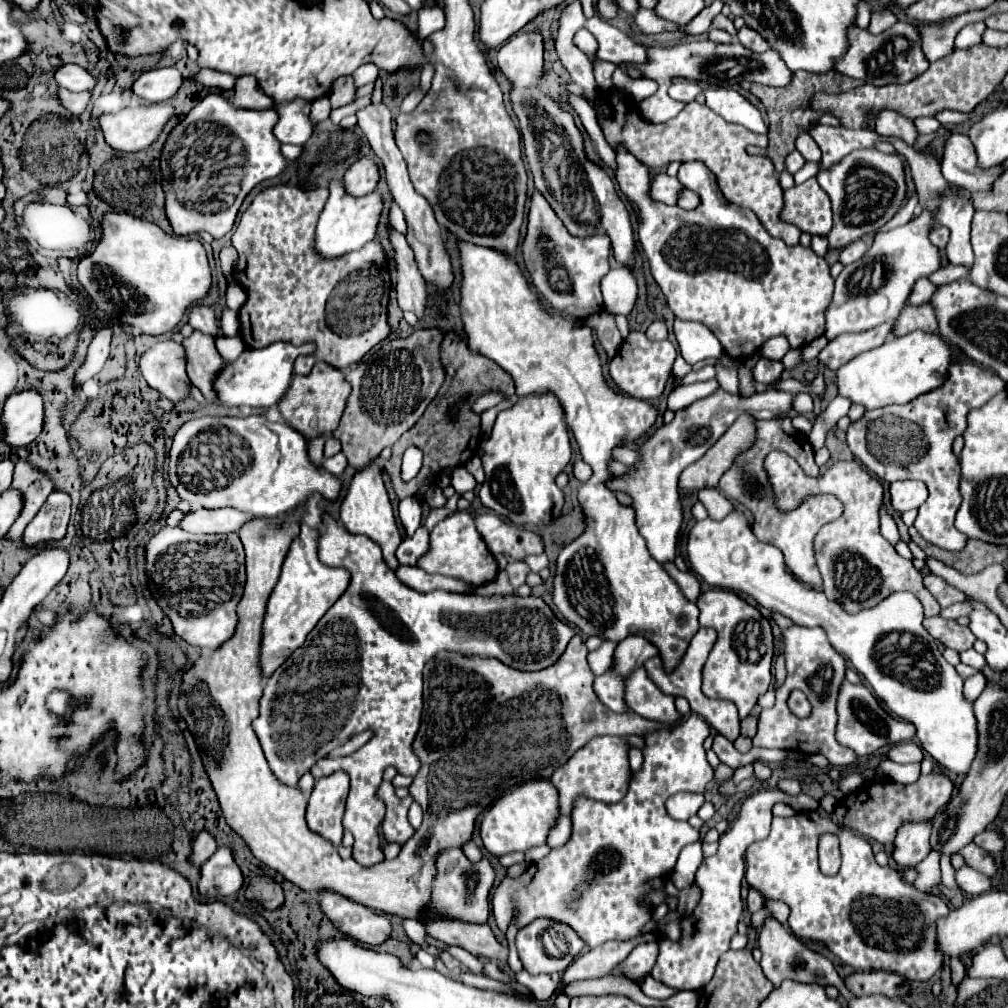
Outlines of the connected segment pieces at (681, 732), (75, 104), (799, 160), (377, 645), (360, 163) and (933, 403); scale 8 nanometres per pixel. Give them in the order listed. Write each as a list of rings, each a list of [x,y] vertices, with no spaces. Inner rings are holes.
[[[689,714],[685,722],[681,722],[675,730],[667,732],[653,732],[645,736],[645,748],[643,748],[643,770],[633,774],[631,786],[627,796],[617,802],[617,804],[605,804],[589,798],[577,798],[575,808],[573,808],[573,834],[571,840],[561,846],[553,848],[549,856],[543,860],[535,862],[529,866],[527,872],[523,872],[519,878],[505,878],[495,894],[493,894],[493,914],[497,920],[497,926],[501,932],[507,930],[513,914],[517,912],[517,924],[519,928],[527,926],[535,918],[547,916],[561,920],[569,924],[585,942],[589,948],[601,946],[601,942],[609,940],[629,940],[633,938],[641,926],[647,924],[647,914],[651,908],[643,908],[639,904],[639,898],[645,896],[641,894],[641,882],[637,880],[647,880],[647,878],[659,878],[665,876],[673,870],[677,856],[681,852],[681,846],[691,844],[693,840],[699,840],[699,830],[697,836],[693,836],[689,830],[695,830],[687,822],[673,820],[667,810],[665,802],[669,796],[677,792],[699,792],[703,794],[707,784],[713,780],[713,768],[709,766],[705,758],[705,748],[703,742],[711,734],[711,726],[697,714]]]
[[[59,88],[57,96],[61,98],[63,106],[67,110],[71,110],[73,114],[81,114],[87,108],[89,100],[91,100],[91,92],[79,92],[79,94],[75,94],[75,92],[69,92],[65,88]]]
[[[795,150],[795,152],[791,152],[789,156],[787,156],[787,160],[785,160],[785,164],[787,164],[787,170],[791,172],[791,174],[795,174],[803,164],[805,164],[805,158]]]
[[[323,514],[325,532],[321,532],[319,540],[319,560],[327,566],[341,566],[351,572],[351,584],[345,594],[327,610],[325,618],[313,628],[309,634],[309,642],[297,648],[269,678],[265,684],[265,692],[261,698],[259,718],[253,722],[253,728],[263,746],[265,758],[273,770],[273,774],[287,786],[297,786],[297,780],[317,762],[311,774],[317,778],[327,776],[333,770],[347,770],[350,777],[350,791],[345,808],[345,830],[355,836],[353,858],[361,866],[375,866],[385,860],[379,826],[385,816],[385,804],[375,796],[383,770],[387,766],[395,766],[397,772],[405,776],[415,776],[421,768],[417,754],[413,754],[413,738],[421,726],[421,710],[423,710],[423,668],[429,658],[439,654],[441,650],[453,650],[459,654],[481,656],[481,658],[497,658],[509,668],[515,670],[541,670],[555,662],[567,648],[569,640],[575,636],[575,630],[561,622],[553,610],[543,602],[543,598],[529,596],[521,598],[517,594],[505,596],[475,596],[475,594],[451,594],[445,590],[433,590],[427,594],[415,592],[405,586],[395,572],[385,566],[381,556],[381,548],[365,536],[355,536],[345,532],[345,526],[335,522],[329,514]],[[329,676],[335,682],[329,686]],[[373,730],[375,736],[365,744],[363,750],[349,756],[339,758],[323,758],[339,744],[345,744],[351,736]]]
[[[361,158],[345,172],[343,184],[345,184],[349,194],[365,196],[365,194],[375,190],[379,178],[381,178],[379,166],[373,160],[369,160],[369,158]]]
[[[971,360],[953,362],[949,378],[943,386],[933,390],[935,400],[913,400],[903,406],[885,406],[869,410],[861,420],[851,422],[847,428],[847,444],[855,458],[859,458],[869,472],[885,482],[893,480],[923,480],[929,488],[929,498],[919,508],[915,528],[921,536],[945,550],[961,550],[967,544],[967,536],[953,526],[955,512],[961,504],[959,460],[951,446],[957,436],[967,428],[967,414],[973,408],[983,406],[993,394],[1001,392],[1005,382],[989,368]]]

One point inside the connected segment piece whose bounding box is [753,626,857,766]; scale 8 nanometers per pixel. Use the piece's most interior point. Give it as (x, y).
(813, 666)

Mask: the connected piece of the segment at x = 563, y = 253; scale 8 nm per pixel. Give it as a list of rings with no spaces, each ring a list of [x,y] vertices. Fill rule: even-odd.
[[[533,192],[527,236],[523,242],[523,258],[535,288],[541,292],[547,304],[563,312],[565,316],[573,316],[579,320],[595,312],[601,312],[603,298],[599,284],[601,278],[609,272],[609,256],[611,248],[607,236],[601,234],[595,238],[571,236],[563,222],[553,212],[553,208],[549,206],[549,202],[539,192]]]

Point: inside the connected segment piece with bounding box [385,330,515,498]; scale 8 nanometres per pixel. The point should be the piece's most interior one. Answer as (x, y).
(449, 429)

